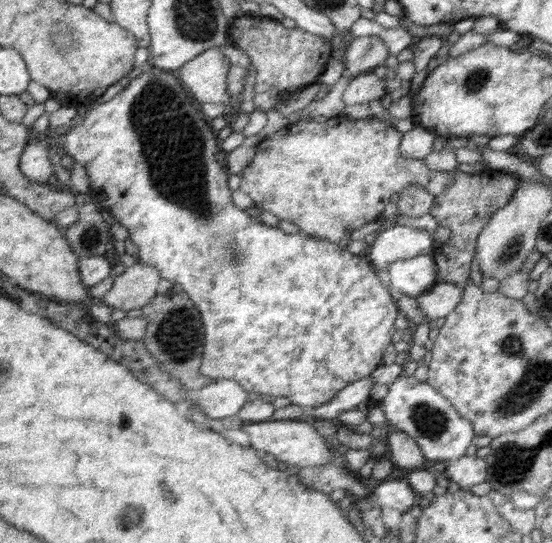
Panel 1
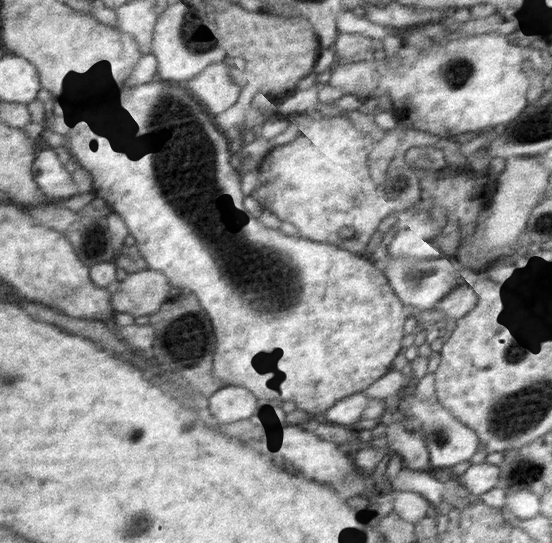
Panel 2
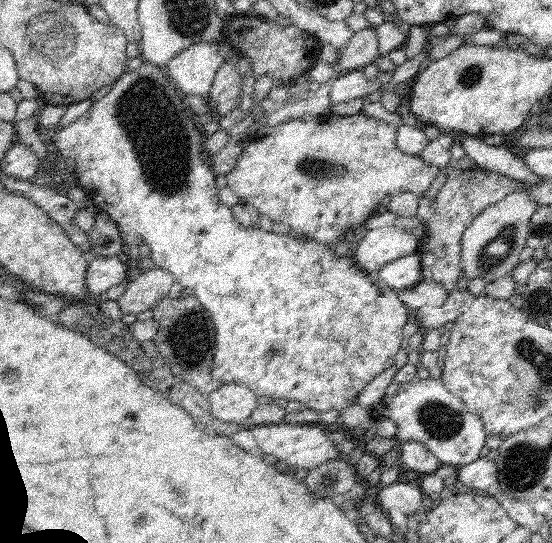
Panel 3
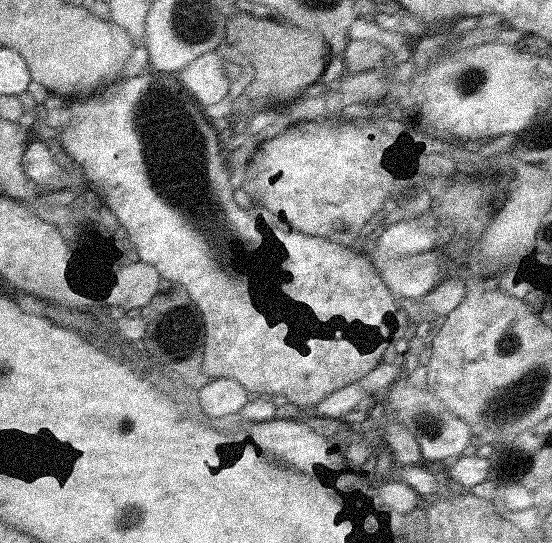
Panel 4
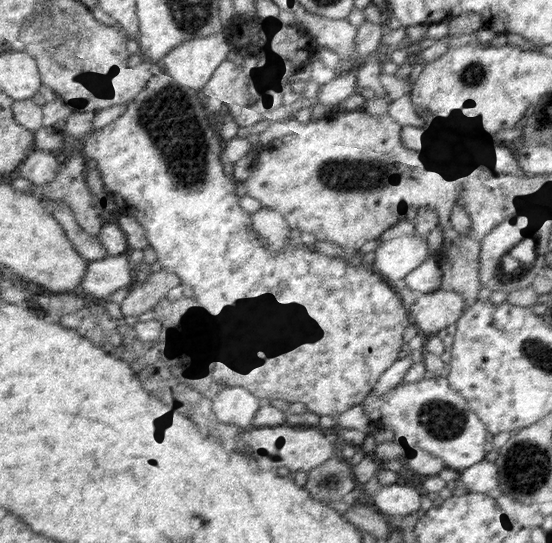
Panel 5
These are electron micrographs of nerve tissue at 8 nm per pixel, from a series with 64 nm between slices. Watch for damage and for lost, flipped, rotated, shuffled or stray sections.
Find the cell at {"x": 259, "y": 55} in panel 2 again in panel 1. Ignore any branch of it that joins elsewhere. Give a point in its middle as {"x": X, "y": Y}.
{"x": 285, "y": 59}

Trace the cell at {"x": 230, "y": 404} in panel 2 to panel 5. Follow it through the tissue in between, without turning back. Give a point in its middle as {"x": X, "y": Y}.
{"x": 234, "y": 406}

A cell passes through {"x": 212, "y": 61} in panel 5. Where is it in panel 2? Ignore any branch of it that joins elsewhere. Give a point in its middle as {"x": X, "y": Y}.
{"x": 216, "y": 91}

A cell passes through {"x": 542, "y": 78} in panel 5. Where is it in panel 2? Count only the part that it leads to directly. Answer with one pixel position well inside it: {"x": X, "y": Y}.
{"x": 455, "y": 86}

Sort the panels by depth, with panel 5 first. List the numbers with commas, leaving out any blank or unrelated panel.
5, 3, 1, 4, 2

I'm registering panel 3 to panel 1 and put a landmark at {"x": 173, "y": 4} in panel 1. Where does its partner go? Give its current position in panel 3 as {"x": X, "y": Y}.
{"x": 162, "y": 1}

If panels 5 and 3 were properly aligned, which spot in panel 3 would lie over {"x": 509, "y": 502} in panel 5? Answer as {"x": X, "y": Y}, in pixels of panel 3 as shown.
{"x": 507, "y": 501}

